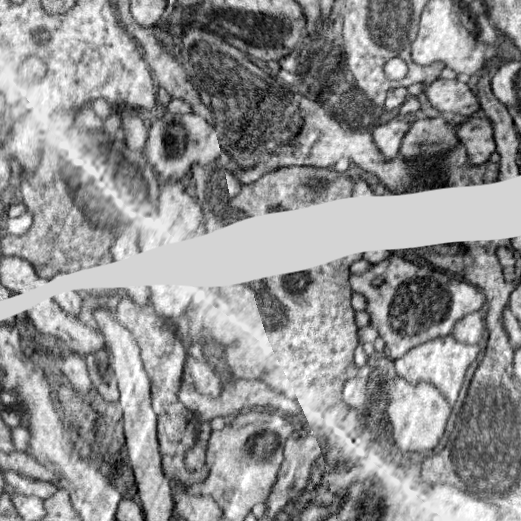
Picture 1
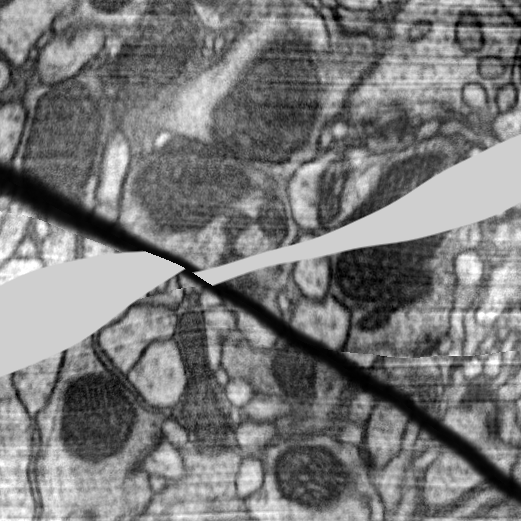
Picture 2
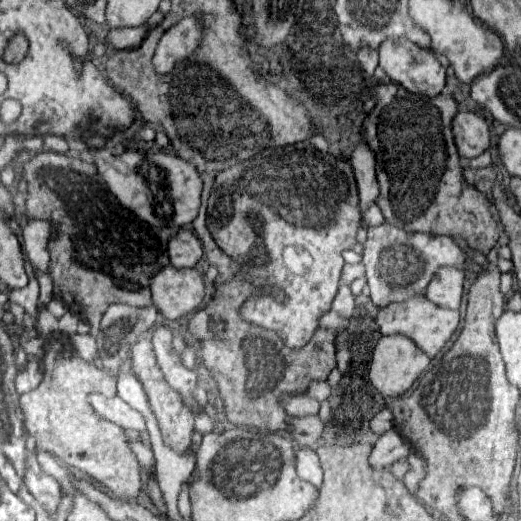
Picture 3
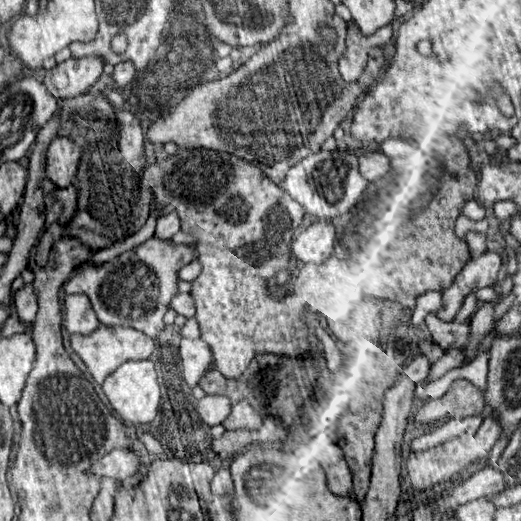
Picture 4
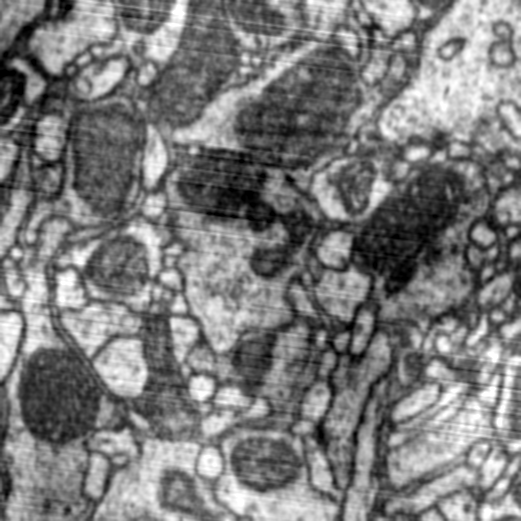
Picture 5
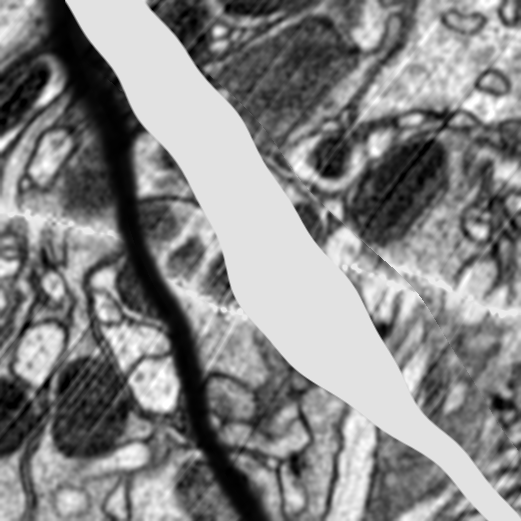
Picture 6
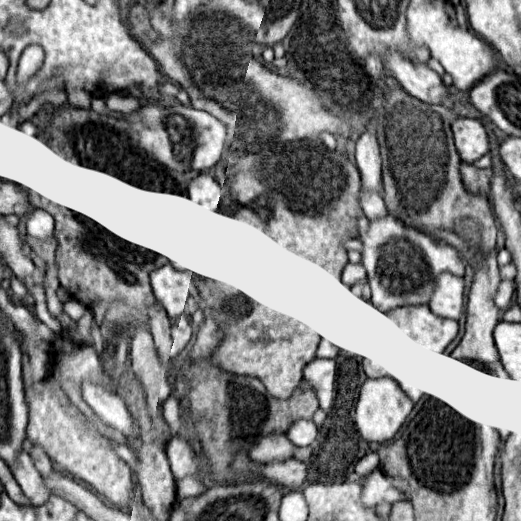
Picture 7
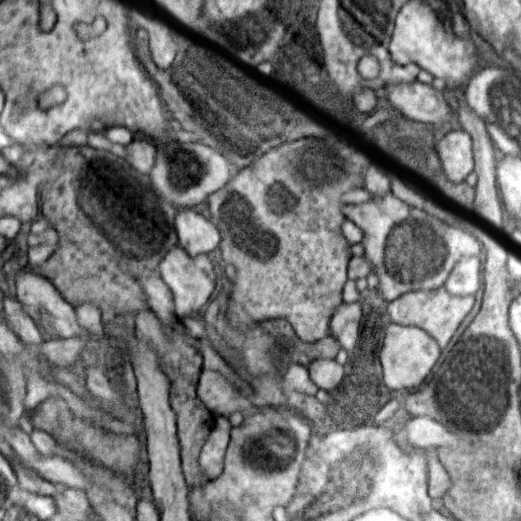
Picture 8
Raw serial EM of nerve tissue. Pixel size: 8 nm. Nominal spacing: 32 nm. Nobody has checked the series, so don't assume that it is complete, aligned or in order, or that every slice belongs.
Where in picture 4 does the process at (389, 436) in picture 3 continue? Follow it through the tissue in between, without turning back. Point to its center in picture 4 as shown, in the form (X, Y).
(117, 464)

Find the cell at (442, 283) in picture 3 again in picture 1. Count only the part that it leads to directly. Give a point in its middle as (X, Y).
(469, 330)

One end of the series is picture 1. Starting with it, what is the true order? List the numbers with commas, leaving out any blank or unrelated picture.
1, 6, 8, 4, 5, 7, 2, 3

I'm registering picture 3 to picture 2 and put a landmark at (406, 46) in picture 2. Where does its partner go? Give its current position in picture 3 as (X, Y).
(78, 62)

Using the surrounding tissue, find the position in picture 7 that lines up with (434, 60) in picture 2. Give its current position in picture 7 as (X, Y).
(71, 20)

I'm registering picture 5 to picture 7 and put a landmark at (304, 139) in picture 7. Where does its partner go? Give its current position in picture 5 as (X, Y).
(221, 148)

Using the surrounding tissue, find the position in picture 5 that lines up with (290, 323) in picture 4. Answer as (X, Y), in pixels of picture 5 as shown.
(279, 300)

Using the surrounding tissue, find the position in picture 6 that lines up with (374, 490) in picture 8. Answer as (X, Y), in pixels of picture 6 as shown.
(187, 510)

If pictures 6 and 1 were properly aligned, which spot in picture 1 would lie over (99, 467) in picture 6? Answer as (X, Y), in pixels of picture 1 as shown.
(472, 512)

